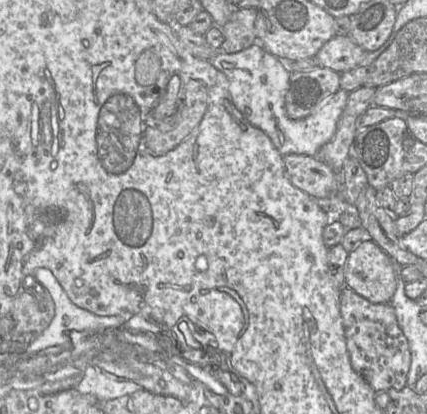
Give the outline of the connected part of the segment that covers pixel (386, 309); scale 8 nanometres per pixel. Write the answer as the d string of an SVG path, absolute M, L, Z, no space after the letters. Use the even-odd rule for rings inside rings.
M343 287L340 294L340 313L353 369L375 392L401 390L407 386L411 364L410 349L390 303L372 303L352 289Z

